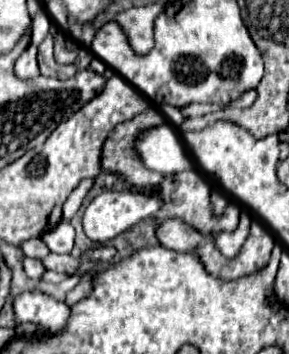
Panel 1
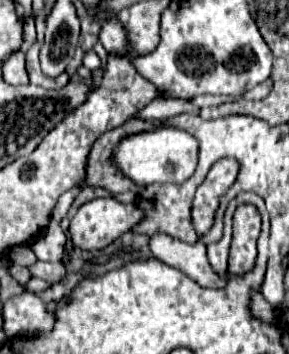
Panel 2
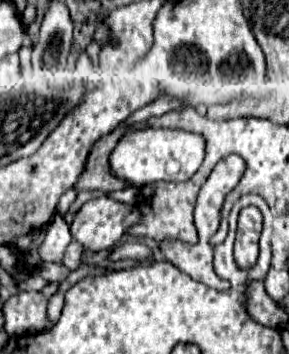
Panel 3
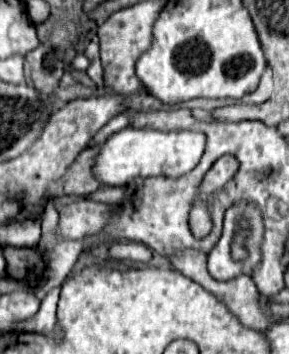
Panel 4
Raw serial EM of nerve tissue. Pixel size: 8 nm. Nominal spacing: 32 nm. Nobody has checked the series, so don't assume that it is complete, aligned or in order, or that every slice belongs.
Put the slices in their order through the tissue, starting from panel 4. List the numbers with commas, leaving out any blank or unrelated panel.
4, 3, 2, 1

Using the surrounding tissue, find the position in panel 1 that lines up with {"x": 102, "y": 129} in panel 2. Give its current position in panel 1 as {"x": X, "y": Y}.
{"x": 112, "y": 121}

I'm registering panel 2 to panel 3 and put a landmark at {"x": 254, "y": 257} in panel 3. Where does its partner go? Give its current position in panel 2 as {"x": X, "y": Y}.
{"x": 249, "y": 257}

